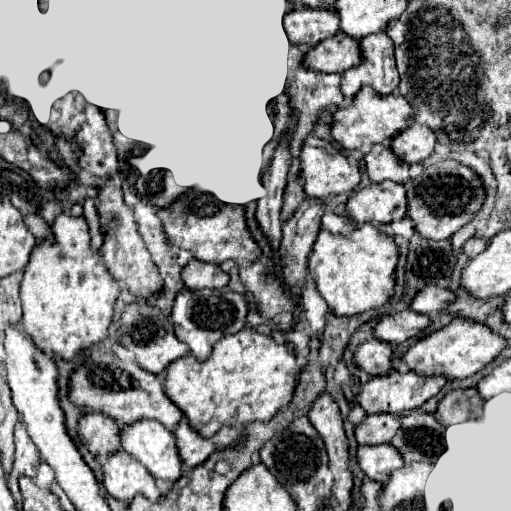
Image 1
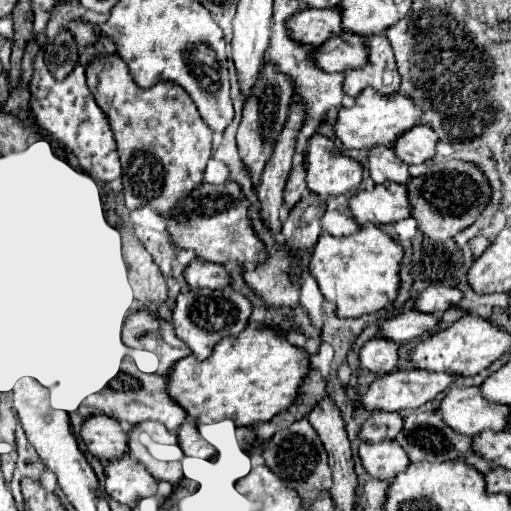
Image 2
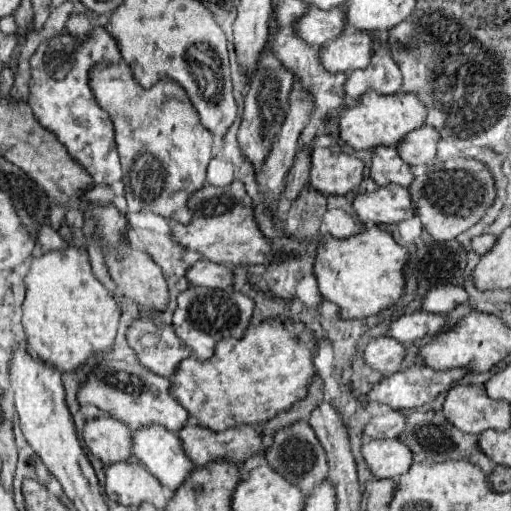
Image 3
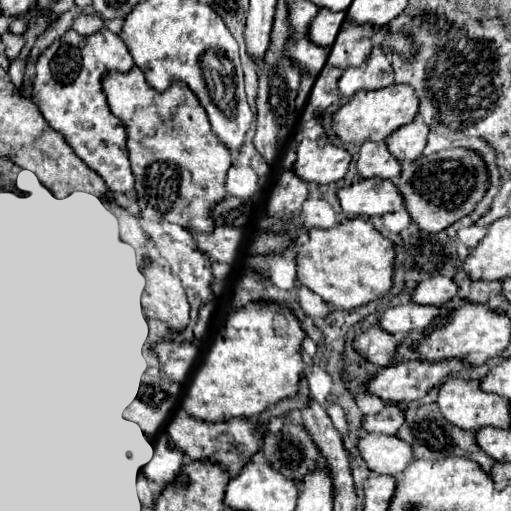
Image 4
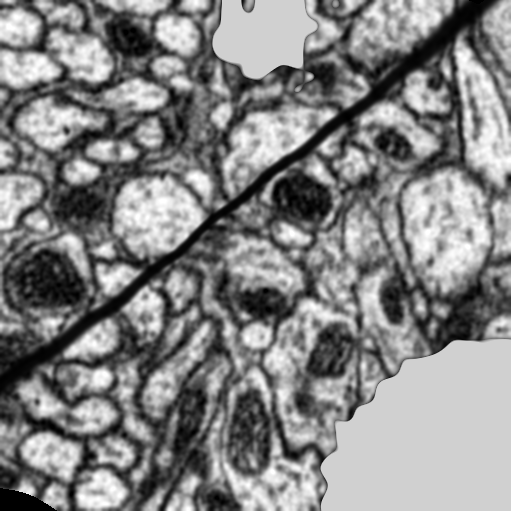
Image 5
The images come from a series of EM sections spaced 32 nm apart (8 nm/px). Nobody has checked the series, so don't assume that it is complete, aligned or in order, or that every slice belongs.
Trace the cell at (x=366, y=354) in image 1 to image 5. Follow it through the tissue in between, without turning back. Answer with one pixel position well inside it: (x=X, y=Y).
(x=148, y=133)

